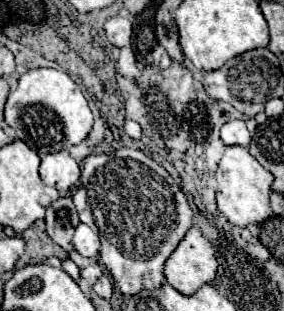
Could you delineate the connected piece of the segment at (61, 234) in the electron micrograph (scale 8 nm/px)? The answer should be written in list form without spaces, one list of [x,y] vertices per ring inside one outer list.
[[[53,207],[47,209],[45,223],[47,223],[47,235],[49,235],[57,245],[61,245],[67,253],[71,253],[71,251],[73,251],[73,243],[71,243],[73,227],[61,227],[59,221],[57,221],[57,211],[55,211]]]

